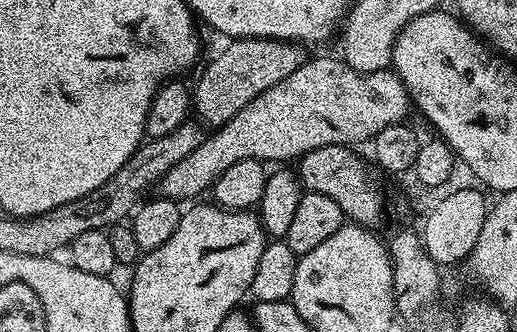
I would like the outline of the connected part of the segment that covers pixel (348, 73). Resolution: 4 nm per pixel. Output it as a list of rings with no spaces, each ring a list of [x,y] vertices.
[[[338,57],[307,58],[306,63],[280,81],[280,85],[264,89],[264,93],[244,105],[236,117],[211,130],[196,153],[188,153],[184,161],[172,165],[162,178],[161,198],[197,200],[202,197],[197,195],[205,191],[207,194],[220,173],[236,165],[236,161],[260,159],[278,165],[281,159],[297,161],[304,153],[312,153],[312,149],[324,149],[324,145],[369,144],[384,129],[402,123],[409,111],[412,111],[410,94],[402,78],[393,70],[360,73]]]

